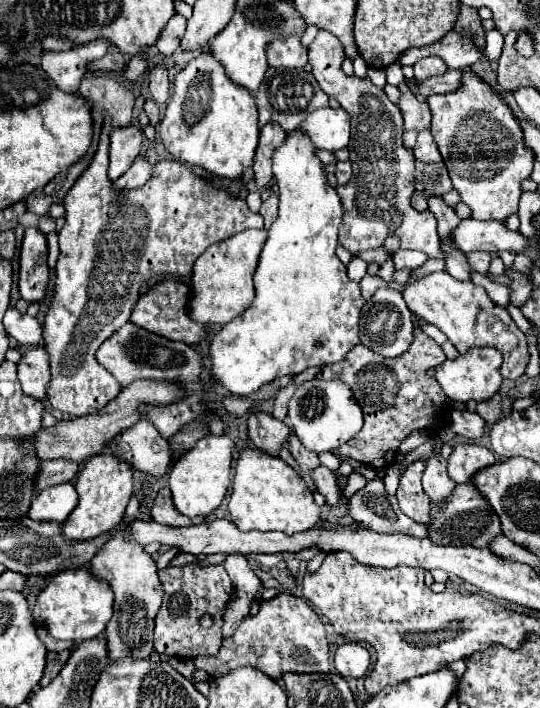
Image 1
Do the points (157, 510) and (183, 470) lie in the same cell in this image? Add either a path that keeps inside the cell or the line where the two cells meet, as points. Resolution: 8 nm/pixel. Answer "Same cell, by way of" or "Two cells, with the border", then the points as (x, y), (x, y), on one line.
Two cells, with the border (167, 484), (171, 489), (171, 496), (174, 500), (175, 508), (180, 513), (183, 513), (188, 517), (205, 517), (206, 519)

